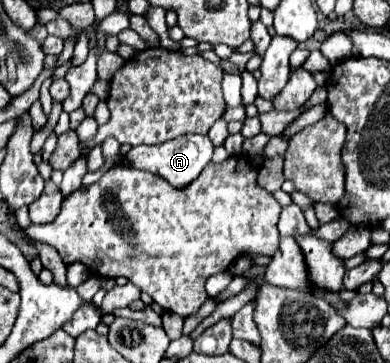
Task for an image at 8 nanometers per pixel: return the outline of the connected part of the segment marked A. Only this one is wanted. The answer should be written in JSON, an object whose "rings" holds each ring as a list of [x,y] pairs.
{"rings":[[[187,134],[187,136],[181,136],[181,138],[175,138],[173,142],[165,142],[161,146],[133,146],[131,148],[131,158],[125,158],[125,160],[133,168],[153,172],[153,174],[165,178],[173,188],[183,190],[211,162],[211,156],[213,156],[213,142],[207,136]]]}

